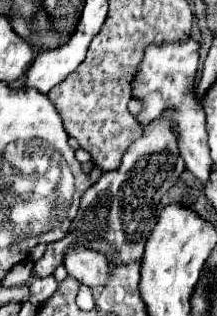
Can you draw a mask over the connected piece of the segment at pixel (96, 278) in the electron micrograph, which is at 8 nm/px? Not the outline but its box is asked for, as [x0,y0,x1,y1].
[63,247,109,287]

